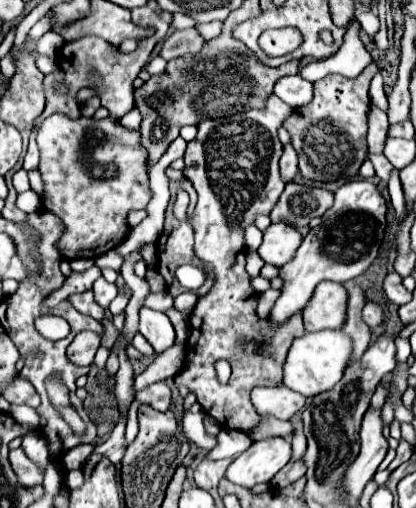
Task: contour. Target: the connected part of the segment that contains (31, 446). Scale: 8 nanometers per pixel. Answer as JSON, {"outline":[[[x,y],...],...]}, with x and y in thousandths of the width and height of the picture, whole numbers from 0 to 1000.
{"outline":[[[70,848],[50,856],[50,864],[55,864],[50,880],[65,892],[65,900],[108,923],[118,911],[118,884],[113,884],[108,860],[94,848]]]}

